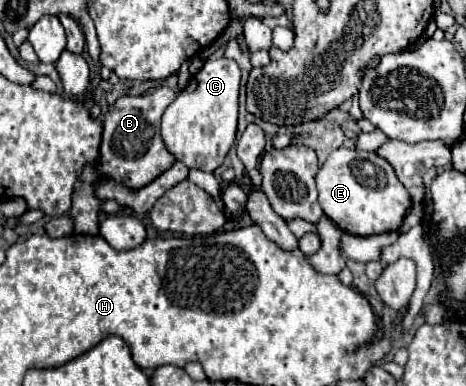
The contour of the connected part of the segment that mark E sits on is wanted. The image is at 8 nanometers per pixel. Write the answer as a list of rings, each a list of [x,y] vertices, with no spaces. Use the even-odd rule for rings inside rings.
[[[348,148],[334,150],[316,174],[316,188],[324,214],[336,222],[342,232],[356,236],[396,232],[412,206],[410,194],[396,178],[394,168],[374,152]]]

